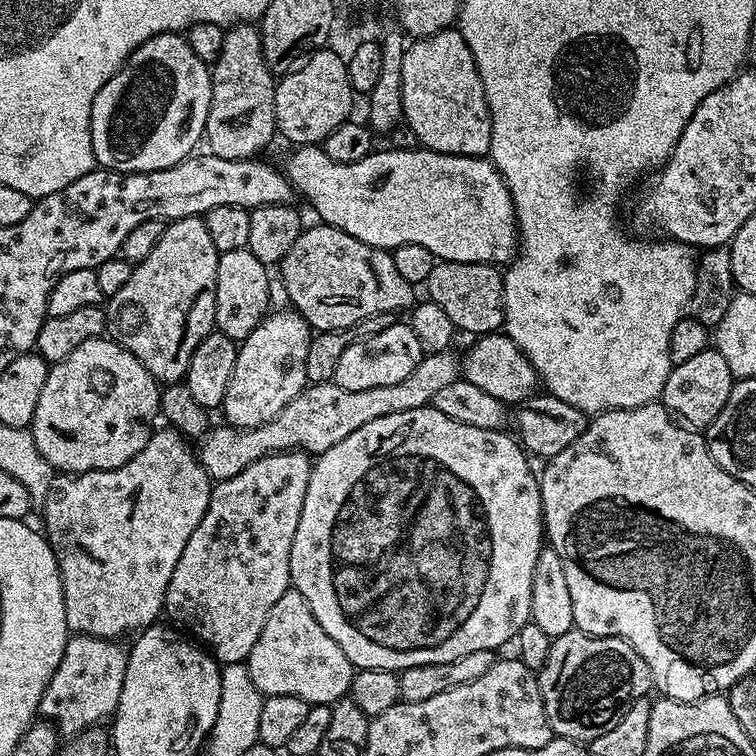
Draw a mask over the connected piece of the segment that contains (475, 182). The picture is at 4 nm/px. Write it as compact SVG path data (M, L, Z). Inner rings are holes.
M305 144L292 150L292 153L288 156L288 161L282 164L282 171L288 177L288 181L292 184L293 189L299 195L301 192L308 199L309 206L320 215L317 217L323 223L334 226L346 234L350 234L350 238L358 238L358 242L366 242L372 248L391 250L403 244L413 244L414 246L426 246L426 250L430 250L430 254L434 254L437 261L478 262L479 264L495 264L497 266L507 265L515 257L518 251L518 229L516 226L514 202L506 182L500 176L500 171L496 169L491 159L482 156L455 156L445 152L431 152L429 148L423 146L414 150L389 147L387 151L379 152L379 150L373 150L368 156L362 158L361 161L343 164L342 162L331 161L324 153L323 147Z

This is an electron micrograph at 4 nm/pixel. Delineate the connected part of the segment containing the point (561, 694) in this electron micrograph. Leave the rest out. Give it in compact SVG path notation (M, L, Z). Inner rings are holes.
M579 630L553 639L538 679L553 737L577 742L591 742L598 734L606 734L634 702L645 699L654 688L650 670L634 646L622 638L588 636Z

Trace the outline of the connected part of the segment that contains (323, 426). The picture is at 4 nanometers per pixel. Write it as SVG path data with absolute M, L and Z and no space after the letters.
M455 351L427 353L410 370L410 375L394 386L373 386L371 390L342 390L334 382L308 384L303 392L296 395L270 422L257 428L209 427L198 440L200 465L205 468L213 481L234 478L250 462L264 458L275 452L299 450L309 454L319 454L338 446L342 438L350 438L354 430L374 422L374 418L386 418L386 414L402 414L402 410L414 410L431 405L434 394L443 390L461 375L462 364Z

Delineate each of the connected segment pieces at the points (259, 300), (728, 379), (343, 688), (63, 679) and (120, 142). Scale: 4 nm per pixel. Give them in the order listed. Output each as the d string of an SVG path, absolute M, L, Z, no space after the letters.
M251 250L221 252L218 258L218 274L214 290L215 331L237 342L246 339L264 320L270 311L268 299L272 296L272 284L268 281L269 265L258 262Z
M709 346L702 350L702 354L694 354L694 358L673 367L666 378L662 403L673 417L679 418L685 425L704 430L714 422L714 418L718 418L722 406L726 406L733 383L734 377L726 358L722 358L715 347Z
M290 590L274 602L274 610L254 642L246 661L249 676L254 686L264 698L290 694L302 698L309 706L313 704L333 705L349 695L354 666L346 654L342 654L340 644L334 642L322 626L318 626L315 612L310 610L308 597Z
M69 635L62 662L42 694L39 715L56 725L61 737L71 738L88 728L97 727L113 715L126 677L128 653L116 640L99 640L97 636Z
M163 32L160 36L150 38L145 44L138 46L128 55L127 61L120 65L119 70L110 78L110 82L106 82L106 86L102 86L102 90L98 90L98 94L94 98L94 106L90 110L90 118L92 119L92 145L94 146L97 165L113 172L127 174L129 172L166 170L170 166L182 162L187 156L191 156L197 151L196 143L199 140L201 143L202 137L204 136L206 118L208 117L208 111L211 105L212 73L209 65L203 64L194 54L194 50L190 50L187 39L183 35L174 32Z

